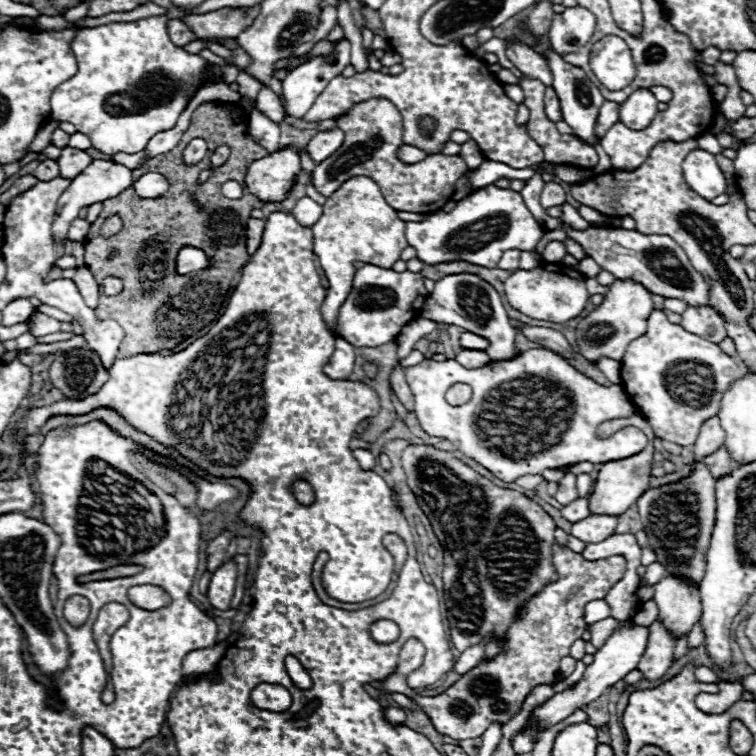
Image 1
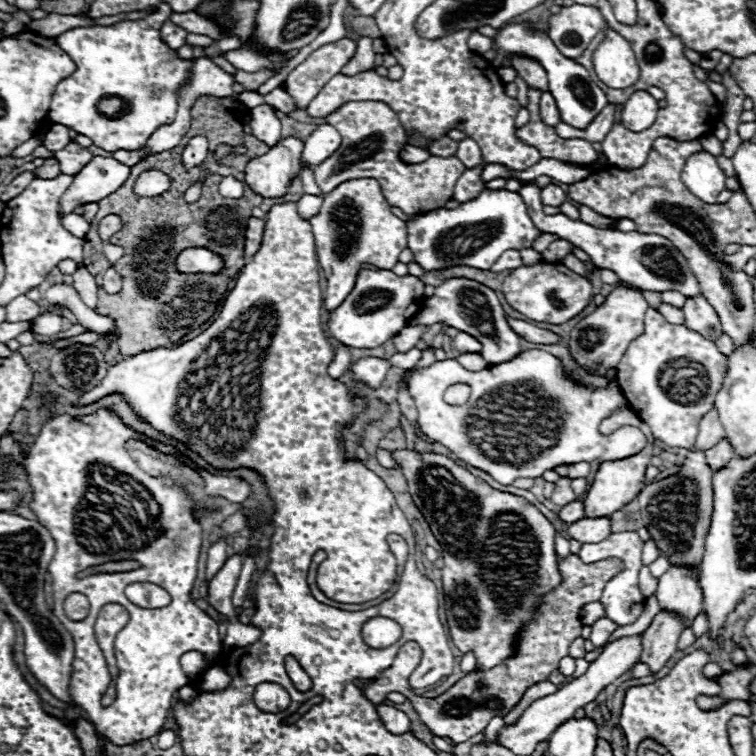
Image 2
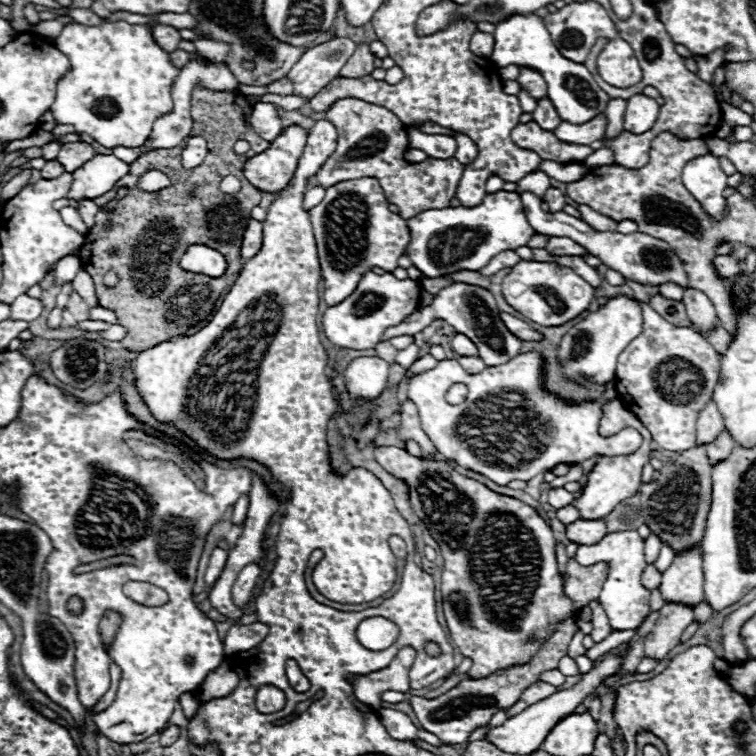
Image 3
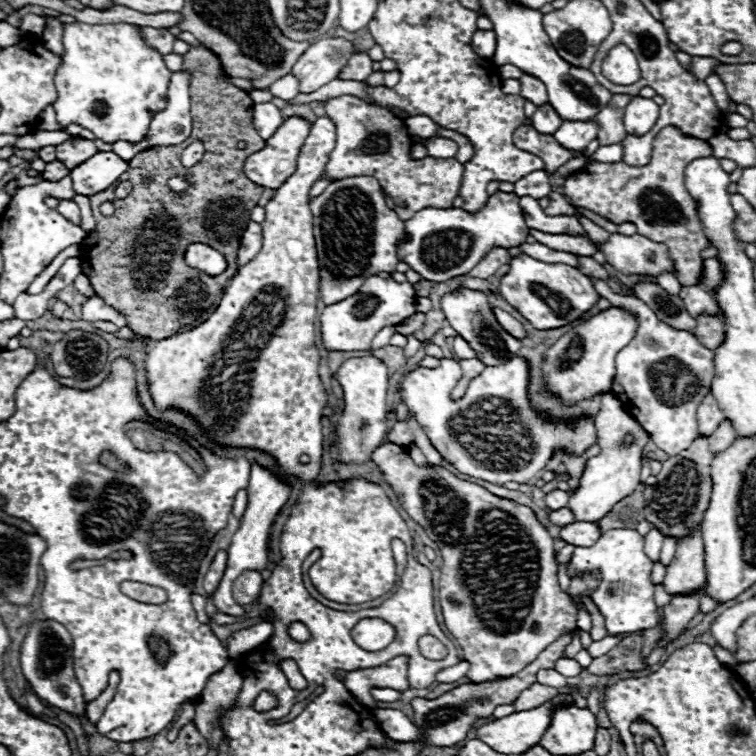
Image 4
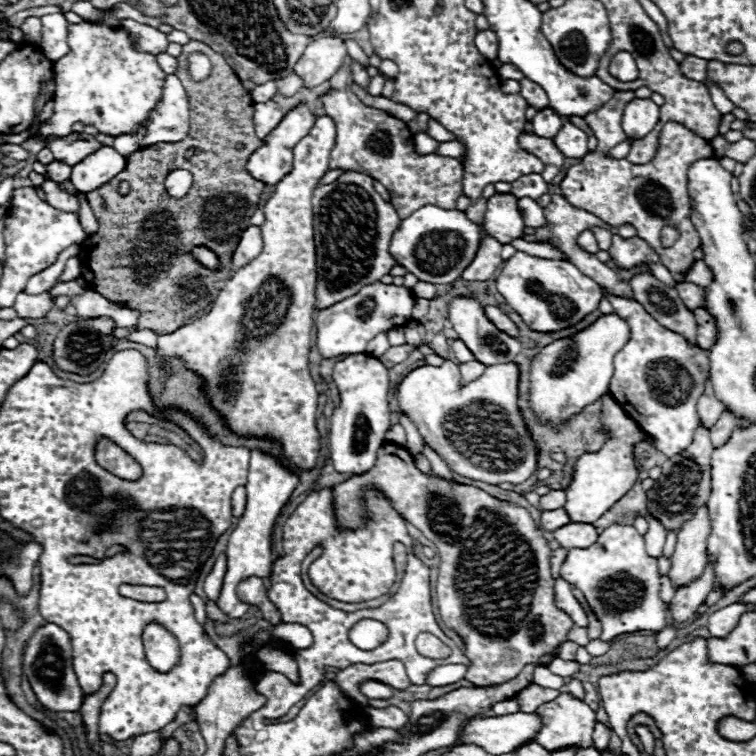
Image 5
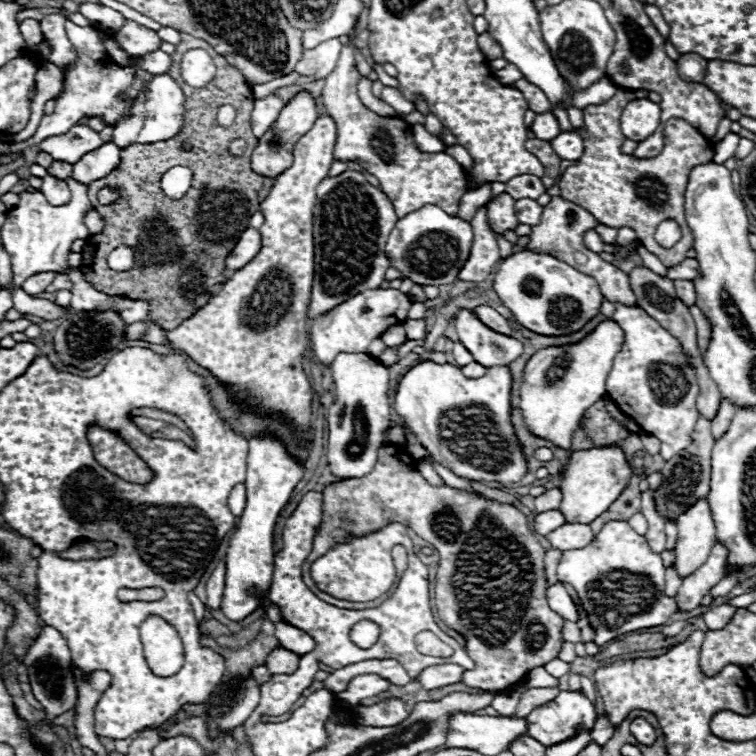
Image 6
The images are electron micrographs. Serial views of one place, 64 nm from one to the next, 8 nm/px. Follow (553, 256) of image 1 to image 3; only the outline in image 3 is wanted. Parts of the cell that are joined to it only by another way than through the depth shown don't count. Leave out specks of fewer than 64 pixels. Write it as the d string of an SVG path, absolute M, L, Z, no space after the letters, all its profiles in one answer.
M550 236L548 238L548 244L546 244L546 250L554 256L586 256L586 248L582 248L580 244L576 244L574 240L570 238L560 238L560 236Z

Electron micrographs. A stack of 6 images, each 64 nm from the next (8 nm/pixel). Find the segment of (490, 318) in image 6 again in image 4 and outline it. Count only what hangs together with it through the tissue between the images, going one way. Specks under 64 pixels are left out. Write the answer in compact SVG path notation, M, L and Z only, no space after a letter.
M492 308L492 314L494 314L494 318L498 320L498 324L500 324L508 334L512 334L514 338L526 336L526 330L522 328L522 324L520 324L516 318L512 318L508 312L504 312L504 310L500 310L500 308Z

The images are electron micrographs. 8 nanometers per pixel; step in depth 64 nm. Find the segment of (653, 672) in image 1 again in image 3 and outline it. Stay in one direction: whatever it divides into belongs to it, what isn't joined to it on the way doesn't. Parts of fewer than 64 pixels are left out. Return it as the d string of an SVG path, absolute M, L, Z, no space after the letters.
M664 604L658 612L654 630L644 640L646 656L662 660L680 642L684 628L692 620L694 620L694 608L686 604Z

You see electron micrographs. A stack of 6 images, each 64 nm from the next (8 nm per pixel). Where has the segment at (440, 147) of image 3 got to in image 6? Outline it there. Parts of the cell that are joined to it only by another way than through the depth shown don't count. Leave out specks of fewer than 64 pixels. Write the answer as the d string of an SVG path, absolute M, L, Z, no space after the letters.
M456 144L456 148L454 148L454 146L452 146L452 148L446 148L446 152L448 152L462 168L466 168L466 170L472 168L472 164L474 164L474 162L472 162L472 156L468 156L468 152L466 152L462 146Z

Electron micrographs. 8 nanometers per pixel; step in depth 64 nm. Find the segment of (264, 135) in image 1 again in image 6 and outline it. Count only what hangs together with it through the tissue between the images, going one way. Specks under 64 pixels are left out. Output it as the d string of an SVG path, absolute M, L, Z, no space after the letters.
M270 94L266 98L254 100L254 110L252 110L252 132L256 138L260 138L266 128L278 118L280 108L284 106L284 100L278 98L276 94Z

